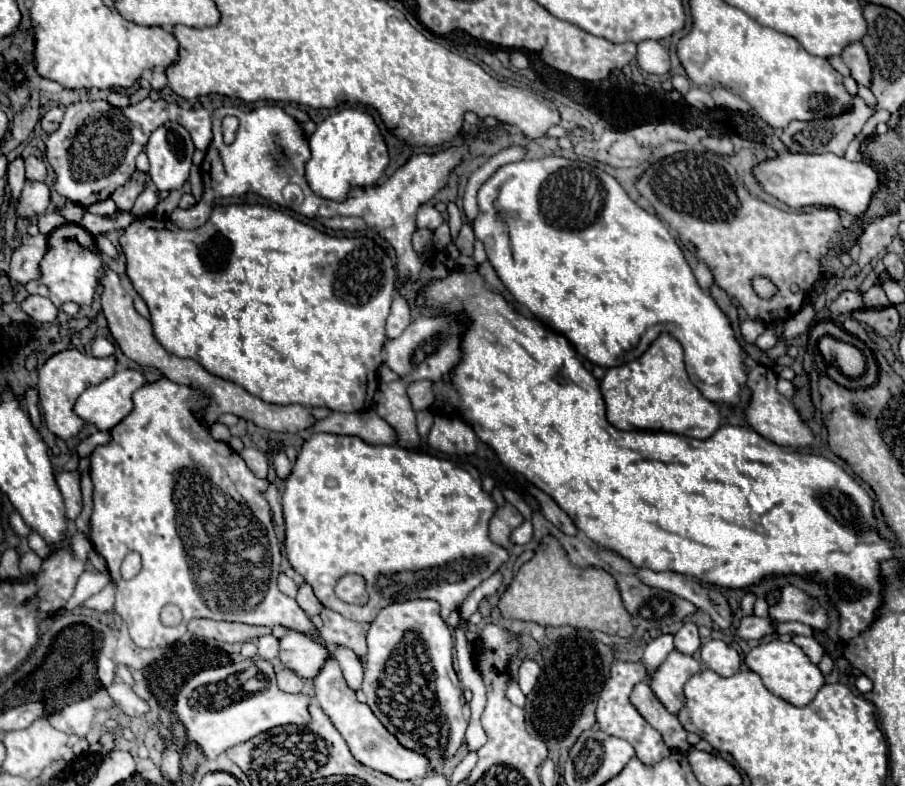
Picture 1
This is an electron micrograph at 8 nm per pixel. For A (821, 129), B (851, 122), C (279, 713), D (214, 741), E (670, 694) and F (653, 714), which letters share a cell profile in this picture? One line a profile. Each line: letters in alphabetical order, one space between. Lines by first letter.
A B
C D
E
F

